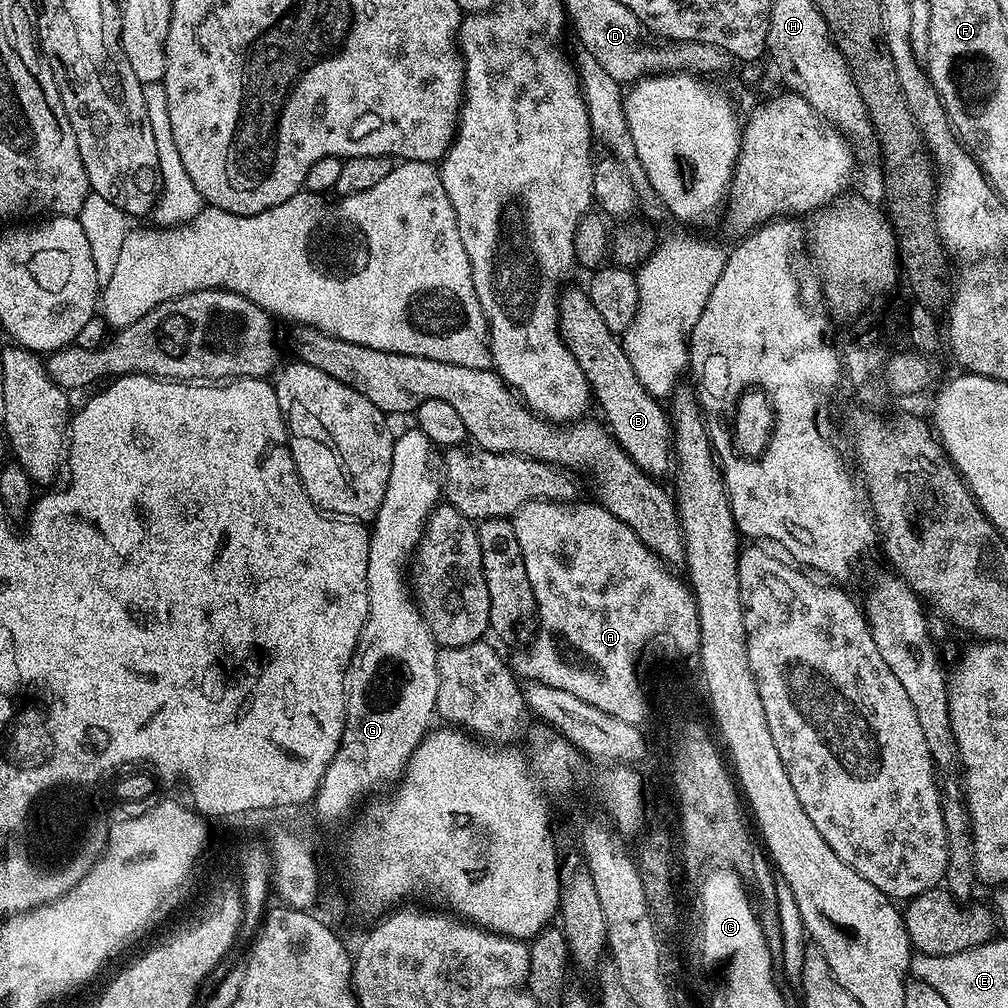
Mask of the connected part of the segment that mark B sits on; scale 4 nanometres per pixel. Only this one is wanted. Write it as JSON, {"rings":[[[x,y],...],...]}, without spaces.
{"rings":[[[565,287],[560,294],[560,336],[564,345],[574,354],[574,362],[582,366],[582,372],[588,378],[588,387],[592,390],[595,403],[600,403],[604,411],[603,419],[613,438],[622,446],[622,450],[637,464],[643,472],[653,478],[662,478],[673,471],[674,449],[672,446],[672,422],[659,399],[651,396],[638,382],[630,358],[626,358],[621,337],[606,326],[602,314],[594,302],[590,302],[583,287]]]}

